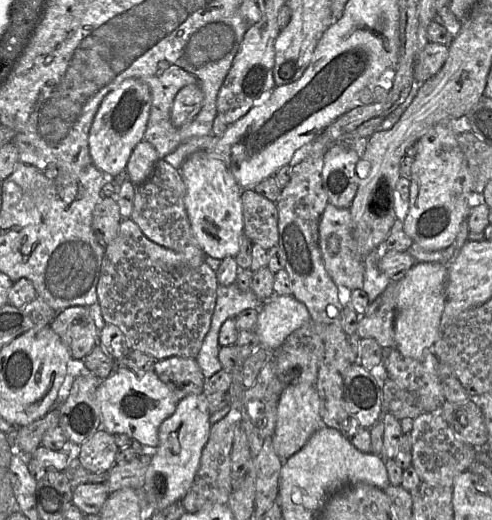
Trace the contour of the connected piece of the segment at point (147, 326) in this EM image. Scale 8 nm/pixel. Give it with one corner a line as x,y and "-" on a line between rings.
122,219
117,236
105,247
97,284
97,303
104,322
119,327
131,350
157,360
169,357
195,359
210,328
218,285
216,272
205,260
189,259
183,253
160,246
149,240
132,219

